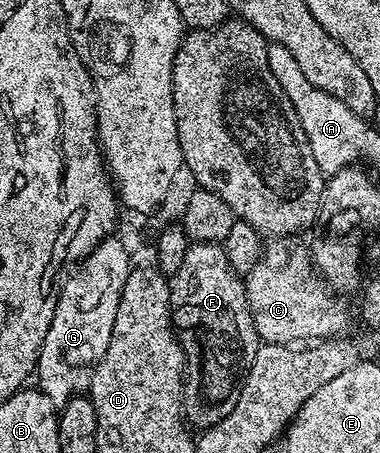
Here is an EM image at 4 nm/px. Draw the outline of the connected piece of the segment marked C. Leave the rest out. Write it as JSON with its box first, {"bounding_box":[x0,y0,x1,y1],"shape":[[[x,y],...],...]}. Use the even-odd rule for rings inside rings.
{"bounding_box":[243,244,349,345],"shape":[[[271,244],[262,251],[261,257],[246,271],[243,287],[255,333],[264,343],[292,345],[315,342],[338,337],[346,331],[349,320],[346,301],[336,298],[330,287],[320,282],[308,259],[291,254],[283,244]]]}

